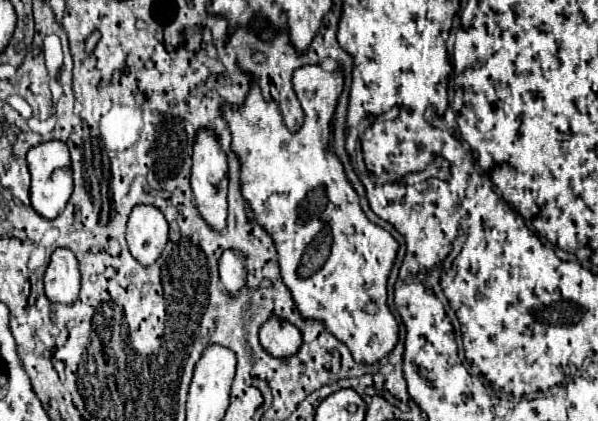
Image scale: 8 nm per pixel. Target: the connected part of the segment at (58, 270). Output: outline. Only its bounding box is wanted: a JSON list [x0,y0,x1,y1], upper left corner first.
[44,248,80,304]

